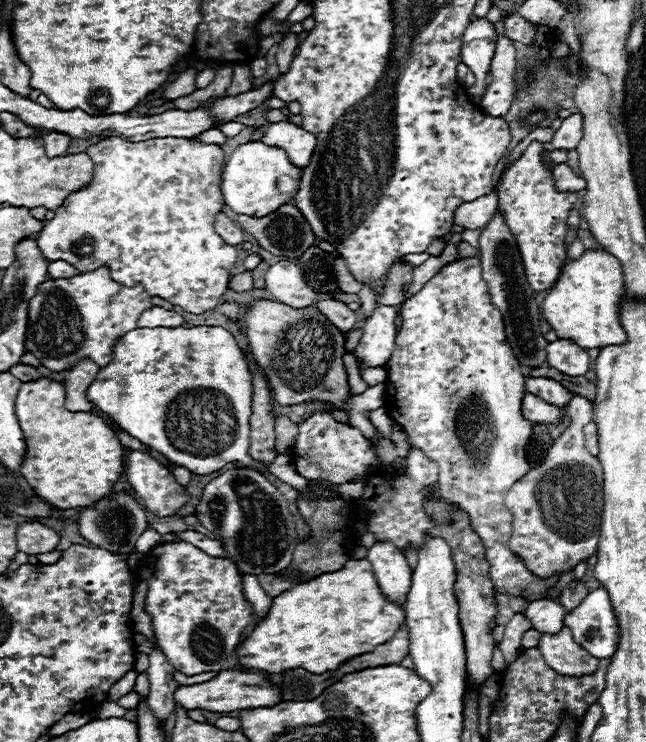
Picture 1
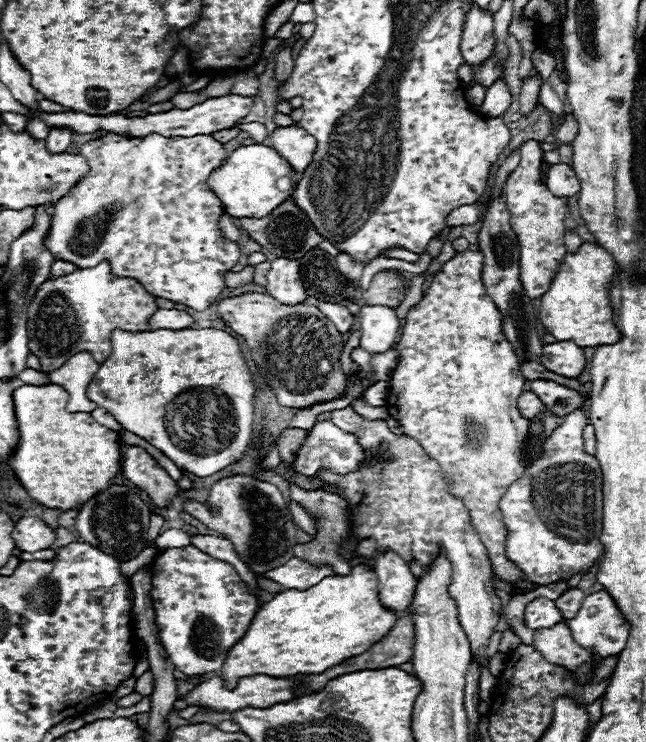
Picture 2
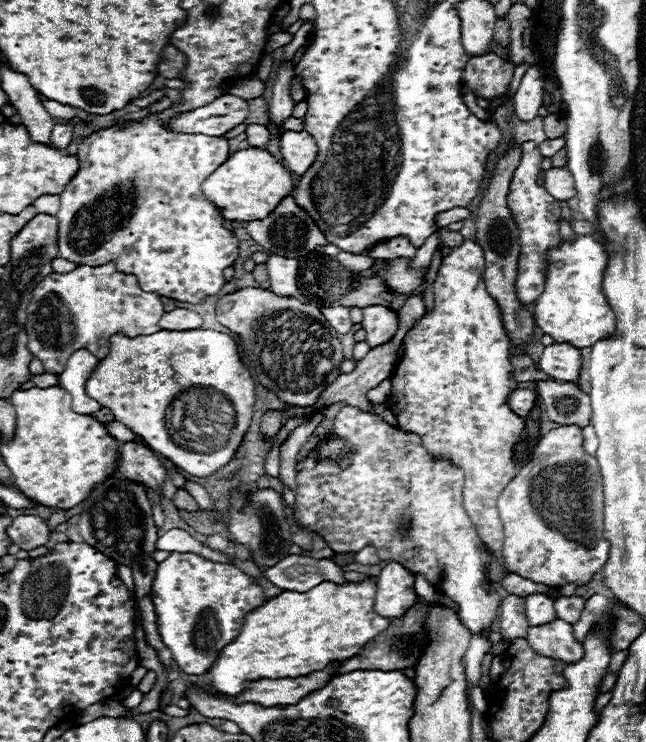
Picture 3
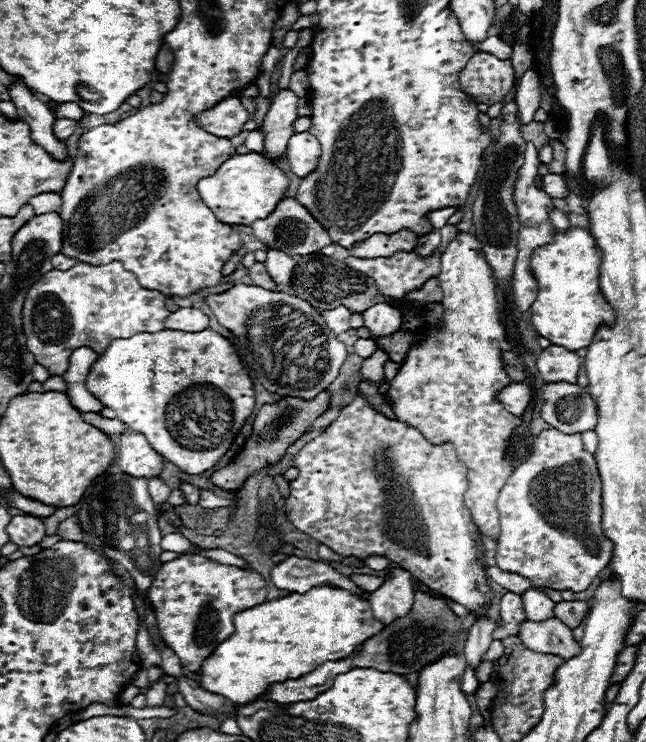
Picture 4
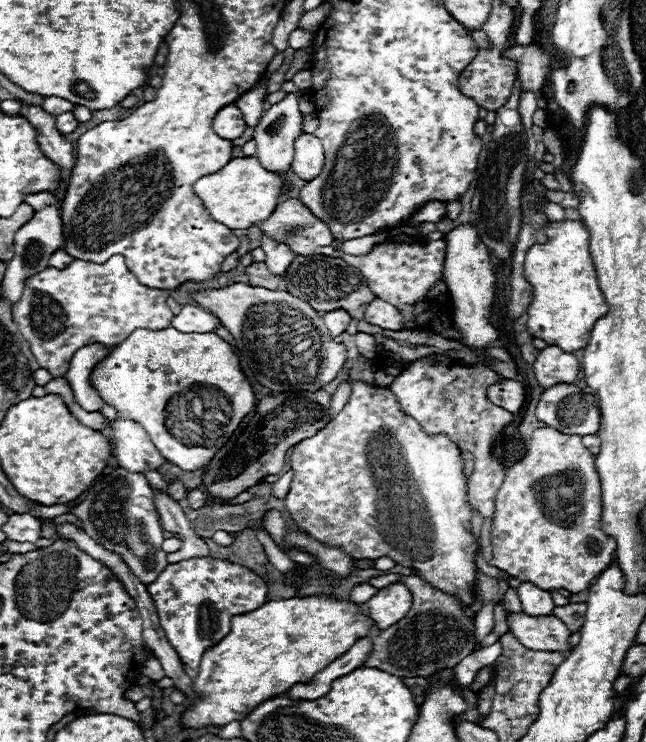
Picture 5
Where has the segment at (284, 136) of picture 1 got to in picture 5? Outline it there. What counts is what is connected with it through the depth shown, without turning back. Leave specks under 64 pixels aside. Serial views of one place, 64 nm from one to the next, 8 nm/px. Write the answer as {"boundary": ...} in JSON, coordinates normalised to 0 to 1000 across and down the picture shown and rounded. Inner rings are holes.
{"boundary":[[[467,181],[455,191],[452,232],[467,243],[486,243],[502,226],[498,191],[483,181]]]}

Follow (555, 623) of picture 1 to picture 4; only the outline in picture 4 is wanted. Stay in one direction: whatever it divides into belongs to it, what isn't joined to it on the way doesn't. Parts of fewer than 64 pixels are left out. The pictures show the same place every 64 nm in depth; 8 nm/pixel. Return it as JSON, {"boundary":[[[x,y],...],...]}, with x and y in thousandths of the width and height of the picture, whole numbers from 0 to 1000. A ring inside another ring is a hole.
{"boundary":[[[817,792],[808,801],[808,811],[811,811],[811,825],[814,833],[824,833],[827,838],[839,838],[842,833],[854,833],[858,830],[858,811],[833,792]]]}

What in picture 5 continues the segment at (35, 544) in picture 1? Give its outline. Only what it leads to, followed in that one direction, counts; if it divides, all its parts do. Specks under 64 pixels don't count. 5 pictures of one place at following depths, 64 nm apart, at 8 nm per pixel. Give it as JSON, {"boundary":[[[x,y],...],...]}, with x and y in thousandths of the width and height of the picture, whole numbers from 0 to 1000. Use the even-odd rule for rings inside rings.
{"boundary":[[[15,693],[6,706],[6,720],[25,730],[56,730],[62,725],[65,704],[46,693]]]}

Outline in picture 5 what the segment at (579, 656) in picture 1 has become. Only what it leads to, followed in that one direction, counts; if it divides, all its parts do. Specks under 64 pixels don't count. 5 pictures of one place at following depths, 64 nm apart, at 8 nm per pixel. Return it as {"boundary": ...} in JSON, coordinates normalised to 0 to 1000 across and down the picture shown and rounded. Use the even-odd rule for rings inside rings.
{"boundary":[[[783,827],[786,849],[820,876],[873,879],[879,876],[882,852],[861,830],[820,830],[820,827]]]}

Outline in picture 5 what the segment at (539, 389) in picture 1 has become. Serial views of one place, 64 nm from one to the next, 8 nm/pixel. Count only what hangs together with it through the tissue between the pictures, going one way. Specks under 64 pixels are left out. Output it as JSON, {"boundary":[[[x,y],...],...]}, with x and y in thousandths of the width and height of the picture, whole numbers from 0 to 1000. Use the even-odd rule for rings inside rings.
{"boundary":[[[861,518],[842,526],[830,561],[873,585],[923,585],[929,574],[923,536],[889,518]]]}

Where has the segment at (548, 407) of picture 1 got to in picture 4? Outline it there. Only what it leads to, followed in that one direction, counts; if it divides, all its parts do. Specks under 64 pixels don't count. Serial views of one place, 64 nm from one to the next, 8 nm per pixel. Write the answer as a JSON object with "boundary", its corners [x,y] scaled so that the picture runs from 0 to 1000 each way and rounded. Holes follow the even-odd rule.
{"boundary":[[[793,515],[789,520],[783,520],[780,526],[774,526],[774,528],[768,531],[768,539],[771,539],[789,558],[805,561],[805,558],[814,553],[814,547],[820,544],[820,539],[824,539],[824,526],[820,526],[814,518],[808,518],[808,515]]]}

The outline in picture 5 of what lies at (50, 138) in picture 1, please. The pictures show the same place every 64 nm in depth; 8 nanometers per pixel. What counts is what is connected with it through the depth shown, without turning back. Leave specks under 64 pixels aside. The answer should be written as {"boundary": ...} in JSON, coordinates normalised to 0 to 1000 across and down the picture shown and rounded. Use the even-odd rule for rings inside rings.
{"boundary":[[[99,151],[99,154],[90,154],[87,156],[87,173],[93,175],[93,181],[108,181],[118,175],[124,164],[118,162],[118,156],[111,151]]]}

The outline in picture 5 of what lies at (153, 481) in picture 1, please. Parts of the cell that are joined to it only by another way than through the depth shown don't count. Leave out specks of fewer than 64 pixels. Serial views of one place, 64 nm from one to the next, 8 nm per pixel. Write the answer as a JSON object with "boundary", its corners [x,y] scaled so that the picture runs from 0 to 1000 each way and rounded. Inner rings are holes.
{"boundary":[[[176,566],[170,569],[176,615],[186,628],[204,636],[245,633],[257,620],[235,601],[226,580],[204,566]]]}

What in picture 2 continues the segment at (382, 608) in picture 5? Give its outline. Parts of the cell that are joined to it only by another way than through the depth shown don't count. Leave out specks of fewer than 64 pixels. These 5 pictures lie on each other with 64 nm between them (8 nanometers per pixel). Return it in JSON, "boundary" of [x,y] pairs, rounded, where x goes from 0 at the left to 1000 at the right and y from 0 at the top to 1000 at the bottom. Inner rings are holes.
{"boundary":[[[610,744],[579,749],[582,776],[585,776],[585,809],[594,819],[619,827],[628,825],[641,809],[644,779],[638,776],[632,760]]]}

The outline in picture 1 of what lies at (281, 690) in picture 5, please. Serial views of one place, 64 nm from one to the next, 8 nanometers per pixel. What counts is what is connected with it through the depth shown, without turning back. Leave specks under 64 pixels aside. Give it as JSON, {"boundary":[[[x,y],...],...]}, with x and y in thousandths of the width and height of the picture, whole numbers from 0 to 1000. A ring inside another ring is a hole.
{"boundary":[[[539,755],[536,763],[523,771],[505,771],[489,782],[474,787],[458,787],[455,792],[437,798],[433,803],[421,806],[415,827],[387,849],[381,863],[365,871],[365,903],[387,906],[418,906],[437,908],[443,903],[471,900],[483,908],[498,908],[502,903],[520,903],[520,898],[533,895],[536,889],[563,881],[563,876],[579,876],[588,865],[601,865],[607,854],[625,841],[625,822],[598,809],[585,792],[585,784],[576,774],[573,757],[563,755]]]}

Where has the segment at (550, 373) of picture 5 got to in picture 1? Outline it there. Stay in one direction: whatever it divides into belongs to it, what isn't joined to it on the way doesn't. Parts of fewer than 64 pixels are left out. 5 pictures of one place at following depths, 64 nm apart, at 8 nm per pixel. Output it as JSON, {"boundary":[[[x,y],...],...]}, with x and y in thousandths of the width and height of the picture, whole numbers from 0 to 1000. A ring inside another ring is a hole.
{"boundary":[[[861,458],[845,466],[845,488],[851,496],[876,507],[904,507],[913,496],[913,480],[885,458]]]}

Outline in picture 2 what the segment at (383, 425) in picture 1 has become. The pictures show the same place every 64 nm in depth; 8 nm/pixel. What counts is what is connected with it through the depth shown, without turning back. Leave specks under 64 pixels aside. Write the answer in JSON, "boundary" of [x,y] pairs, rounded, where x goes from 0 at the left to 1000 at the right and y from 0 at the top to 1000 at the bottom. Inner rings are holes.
{"boundary":[[[557,534],[557,536],[551,536],[542,547],[545,547],[557,561],[563,561],[563,563],[582,563],[582,566],[588,566],[588,563],[591,563],[591,566],[598,566],[598,563],[601,563],[601,553],[596,547],[573,547],[573,544],[567,544],[567,542],[560,539],[560,534]]]}

